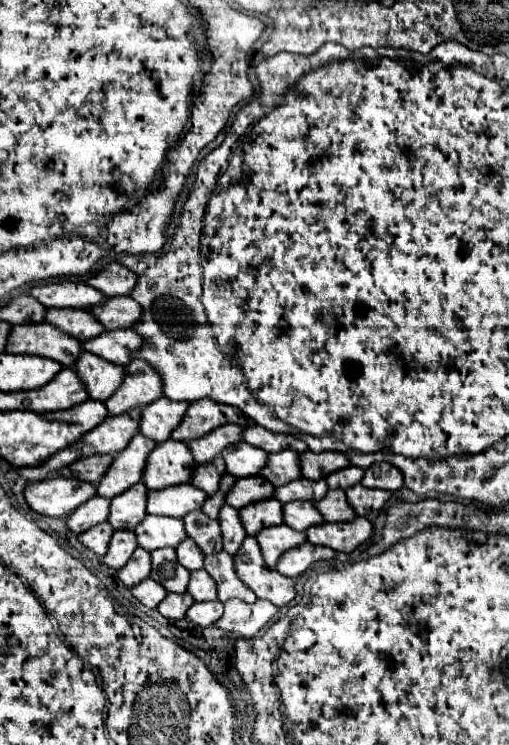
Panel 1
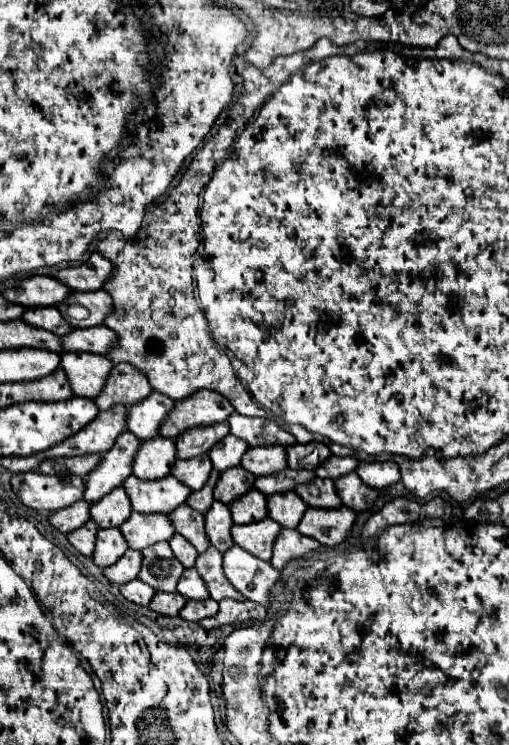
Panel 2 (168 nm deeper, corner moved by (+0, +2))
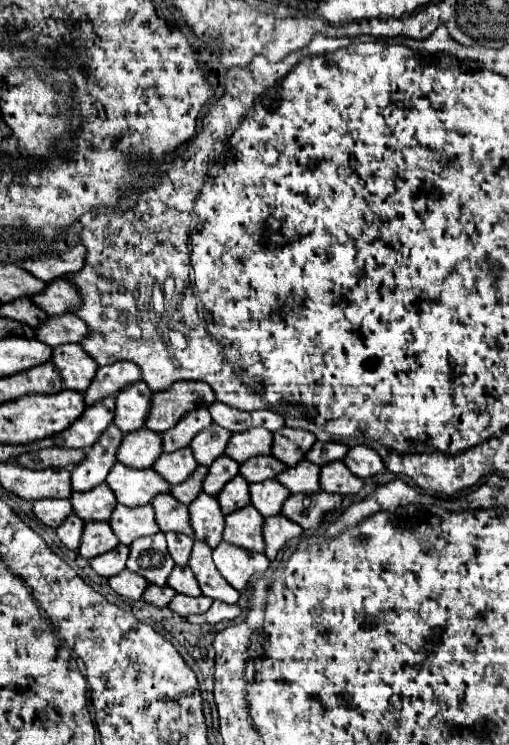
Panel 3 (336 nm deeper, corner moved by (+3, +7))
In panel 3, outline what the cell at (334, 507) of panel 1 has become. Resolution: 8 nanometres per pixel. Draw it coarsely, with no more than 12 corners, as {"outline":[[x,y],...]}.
{"outline":[[302,460],[276,480],[292,494],[320,492],[320,466]]}

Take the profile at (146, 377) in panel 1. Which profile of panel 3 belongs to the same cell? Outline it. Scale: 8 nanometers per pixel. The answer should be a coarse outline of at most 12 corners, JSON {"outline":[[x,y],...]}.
{"outline":[[132,362],[100,366],[84,392],[88,406],[140,382]]}

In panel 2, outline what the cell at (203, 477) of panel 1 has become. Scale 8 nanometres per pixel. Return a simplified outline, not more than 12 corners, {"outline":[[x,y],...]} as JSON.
{"outline":[[207,455],[175,461],[171,475],[189,489],[201,489],[211,473]]}

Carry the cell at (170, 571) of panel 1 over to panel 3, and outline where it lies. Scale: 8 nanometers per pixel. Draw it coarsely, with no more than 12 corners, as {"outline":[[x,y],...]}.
{"outline":[[164,534],[130,544],[128,570],[166,586],[174,560]]}

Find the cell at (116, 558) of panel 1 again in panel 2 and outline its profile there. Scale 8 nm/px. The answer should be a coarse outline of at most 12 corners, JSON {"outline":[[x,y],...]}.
{"outline":[[99,529],[91,559],[105,569],[117,563],[127,543],[119,529]]}

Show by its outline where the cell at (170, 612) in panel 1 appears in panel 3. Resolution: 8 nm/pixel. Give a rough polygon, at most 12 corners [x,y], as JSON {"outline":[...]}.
{"outline":[[150,584],[144,600],[154,606],[168,606],[176,596],[174,588]]}

